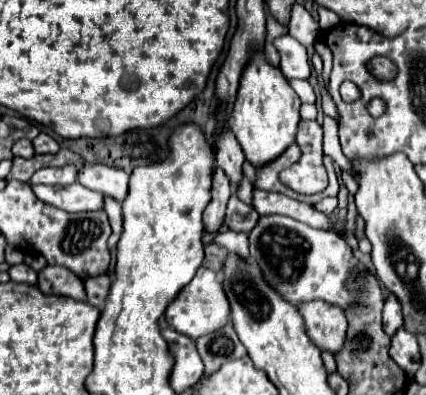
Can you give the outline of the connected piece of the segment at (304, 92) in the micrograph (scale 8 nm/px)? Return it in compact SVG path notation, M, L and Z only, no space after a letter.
M289 80L289 84L293 86L293 90L301 98L301 102L315 104L315 92L313 92L313 88L311 88L311 84L307 80Z

